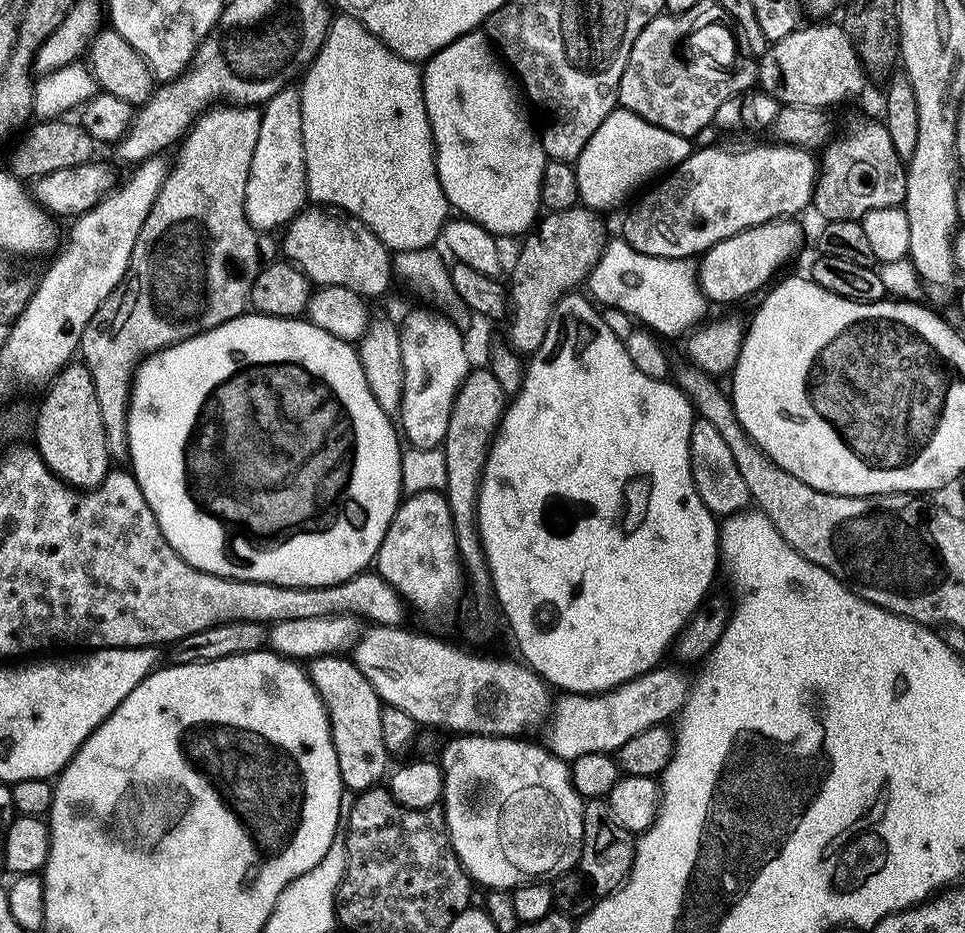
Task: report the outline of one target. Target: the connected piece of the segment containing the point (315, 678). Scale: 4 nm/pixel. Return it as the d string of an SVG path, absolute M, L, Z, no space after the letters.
M324 655L315 657L307 665L308 677L312 679L312 684L316 687L316 693L322 698L324 708L328 711L328 721L330 722L330 734L334 742L334 754L338 758L338 774L340 781L345 788L357 794L364 792L368 788L377 787L380 780L389 771L388 760L390 753L386 750L386 742L382 742L382 701L380 695L366 682L362 670L351 660L344 660L343 655Z

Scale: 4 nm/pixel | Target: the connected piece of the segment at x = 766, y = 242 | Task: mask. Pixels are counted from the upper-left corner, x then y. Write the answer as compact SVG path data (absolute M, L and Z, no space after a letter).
M792 218L767 221L718 242L699 257L700 289L709 301L732 304L752 296L804 244L804 232Z

